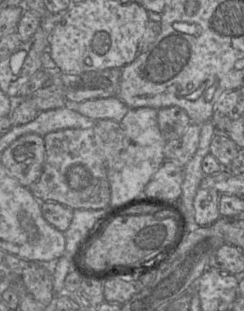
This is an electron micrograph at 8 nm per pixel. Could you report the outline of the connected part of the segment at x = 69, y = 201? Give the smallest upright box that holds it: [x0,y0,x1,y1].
[29,119,129,210]

